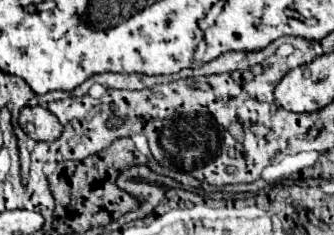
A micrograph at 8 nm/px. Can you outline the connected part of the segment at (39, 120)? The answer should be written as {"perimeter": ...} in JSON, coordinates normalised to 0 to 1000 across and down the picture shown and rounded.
{"perimeter":[[[72,455],[54,523],[60,540],[78,540],[84,523],[102,532],[102,557],[90,566],[102,600],[168,600],[186,566],[180,515],[132,455]]]}

